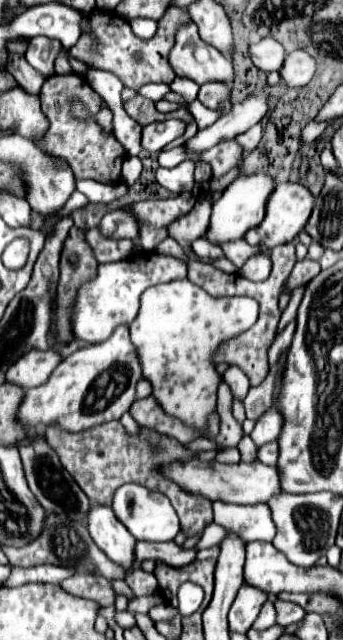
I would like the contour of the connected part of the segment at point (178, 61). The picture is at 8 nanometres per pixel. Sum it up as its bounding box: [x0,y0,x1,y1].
[169,21,235,85]

